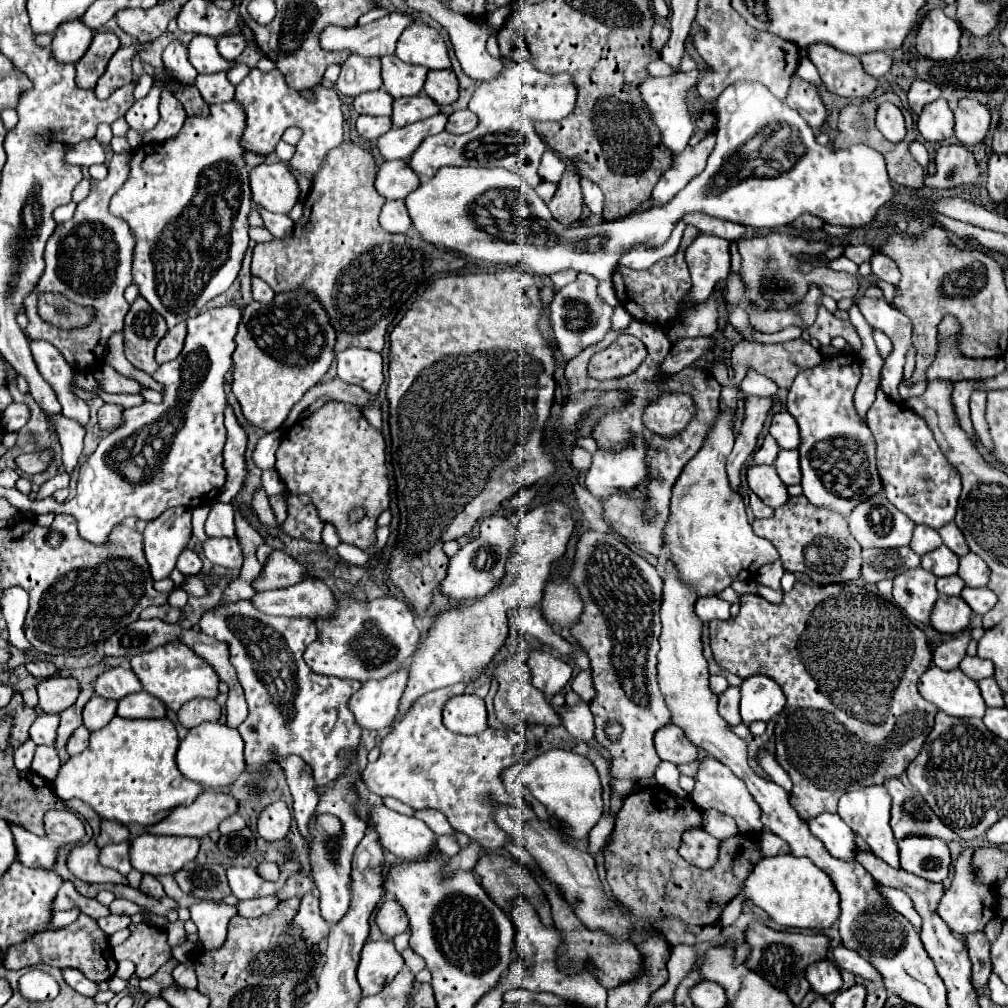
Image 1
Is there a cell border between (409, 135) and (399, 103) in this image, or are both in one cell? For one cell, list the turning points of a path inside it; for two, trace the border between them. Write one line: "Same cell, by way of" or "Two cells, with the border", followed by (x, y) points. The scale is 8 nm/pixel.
Two cells, with the border (393, 125), (404, 127), (420, 120), (426, 120), (426, 118), (441, 112)

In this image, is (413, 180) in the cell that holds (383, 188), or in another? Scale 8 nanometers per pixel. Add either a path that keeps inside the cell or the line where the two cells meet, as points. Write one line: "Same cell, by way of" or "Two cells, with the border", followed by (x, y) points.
Same cell, by way of (395, 175)

